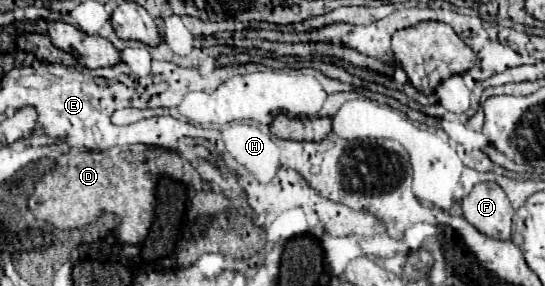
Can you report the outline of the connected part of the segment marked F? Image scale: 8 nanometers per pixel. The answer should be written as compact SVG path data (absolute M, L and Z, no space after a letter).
M496 182L476 184L472 192L462 198L464 218L482 234L510 240L510 226L514 208L506 192Z

